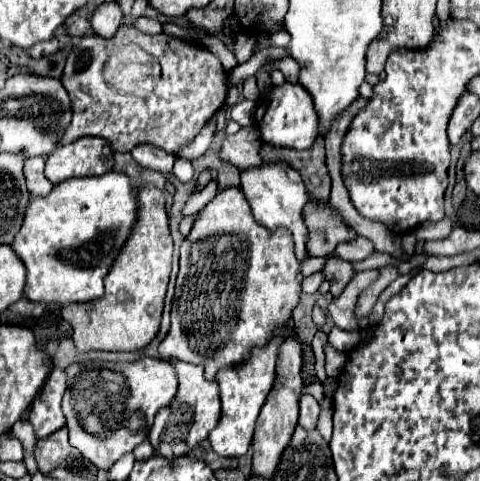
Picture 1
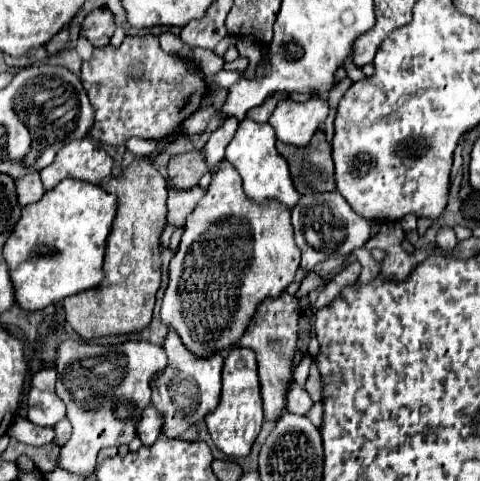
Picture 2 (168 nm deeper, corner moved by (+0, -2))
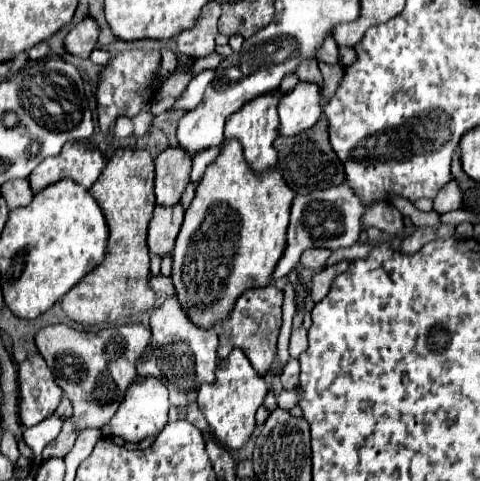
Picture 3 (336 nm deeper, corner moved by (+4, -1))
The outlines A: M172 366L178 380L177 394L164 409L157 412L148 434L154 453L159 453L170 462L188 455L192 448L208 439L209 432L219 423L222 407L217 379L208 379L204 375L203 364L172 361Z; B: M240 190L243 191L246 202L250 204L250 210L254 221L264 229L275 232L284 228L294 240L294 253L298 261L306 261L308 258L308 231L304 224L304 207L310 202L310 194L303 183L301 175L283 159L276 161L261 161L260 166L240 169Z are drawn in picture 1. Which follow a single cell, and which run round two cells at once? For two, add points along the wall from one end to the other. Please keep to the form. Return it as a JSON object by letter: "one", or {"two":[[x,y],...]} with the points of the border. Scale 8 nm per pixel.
{"A":"one","B":"one"}

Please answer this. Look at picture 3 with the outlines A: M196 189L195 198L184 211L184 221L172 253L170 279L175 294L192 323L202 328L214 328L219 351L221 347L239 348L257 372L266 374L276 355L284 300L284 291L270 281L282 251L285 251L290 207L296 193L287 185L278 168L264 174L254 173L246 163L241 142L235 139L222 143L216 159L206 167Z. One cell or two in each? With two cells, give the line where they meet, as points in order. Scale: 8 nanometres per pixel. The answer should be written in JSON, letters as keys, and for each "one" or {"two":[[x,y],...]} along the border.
{"A":{"two":[[270,284],[247,288],[234,301],[229,314],[221,317],[213,325],[214,327]]}}

